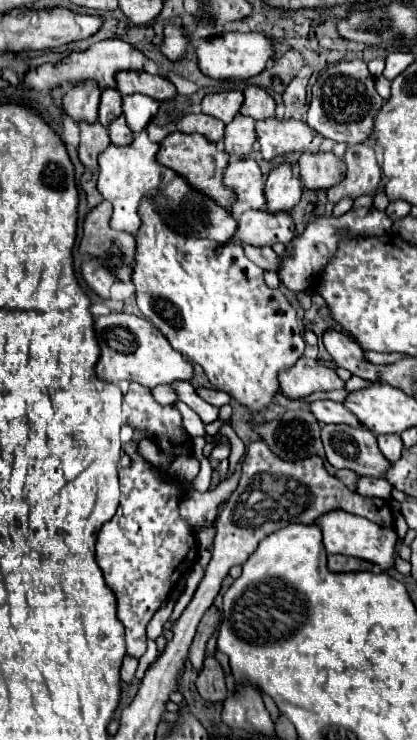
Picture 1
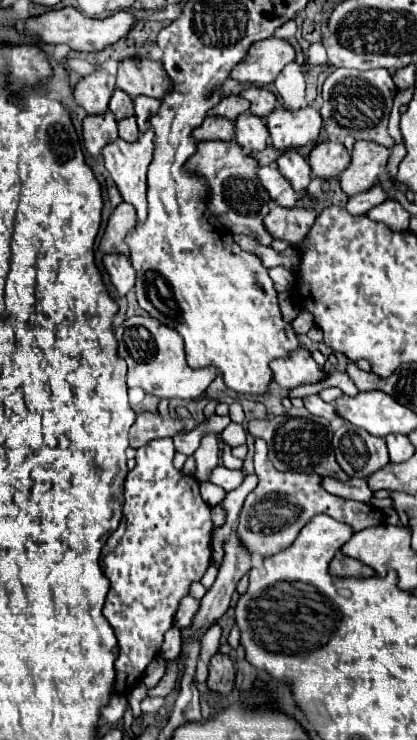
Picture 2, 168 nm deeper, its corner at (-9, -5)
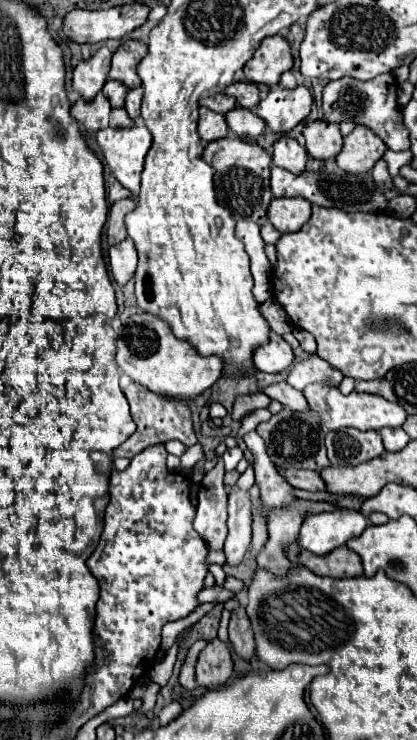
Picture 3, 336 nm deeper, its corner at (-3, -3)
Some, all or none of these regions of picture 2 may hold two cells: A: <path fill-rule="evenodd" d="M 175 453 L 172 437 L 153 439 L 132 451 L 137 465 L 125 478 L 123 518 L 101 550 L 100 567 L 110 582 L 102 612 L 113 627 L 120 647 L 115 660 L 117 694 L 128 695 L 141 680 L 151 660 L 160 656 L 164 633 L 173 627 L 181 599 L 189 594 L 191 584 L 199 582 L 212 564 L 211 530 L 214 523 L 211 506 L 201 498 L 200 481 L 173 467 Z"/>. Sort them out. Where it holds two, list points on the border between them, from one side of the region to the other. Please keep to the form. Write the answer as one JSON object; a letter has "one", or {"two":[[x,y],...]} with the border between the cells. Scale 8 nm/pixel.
{"A":"one"}

